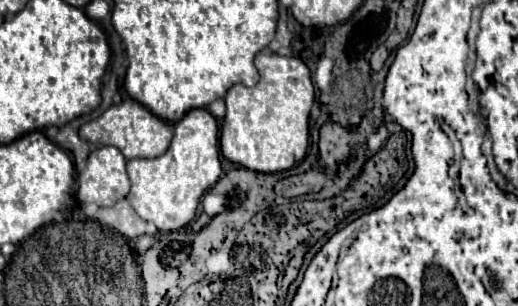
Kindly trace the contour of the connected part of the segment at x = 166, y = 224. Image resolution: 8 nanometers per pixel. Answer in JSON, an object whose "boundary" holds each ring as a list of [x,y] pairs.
{"boundary":[[[192,109],[174,124],[174,139],[164,155],[154,159],[132,159],[126,165],[132,189],[126,199],[134,211],[154,223],[160,231],[178,231],[194,217],[204,191],[222,175],[218,151],[218,123],[208,109]]]}

